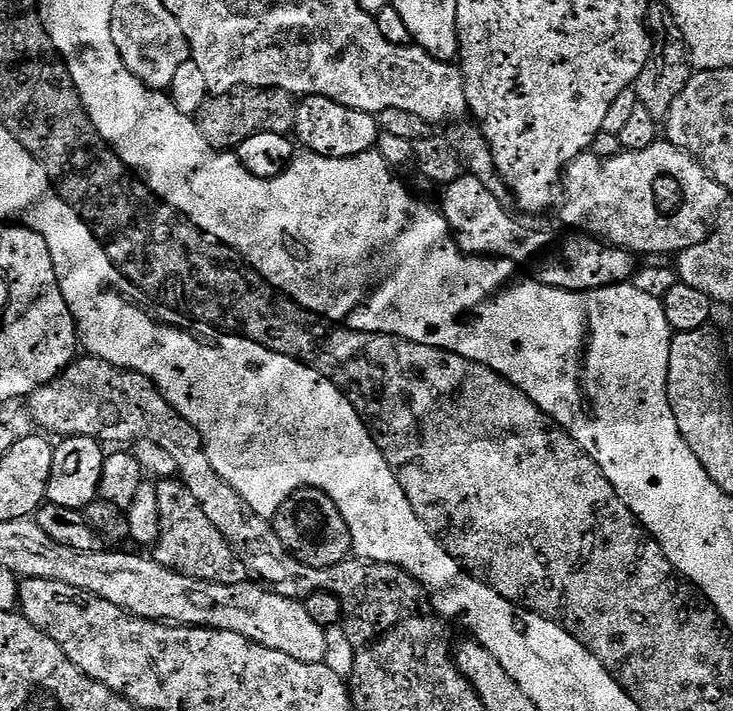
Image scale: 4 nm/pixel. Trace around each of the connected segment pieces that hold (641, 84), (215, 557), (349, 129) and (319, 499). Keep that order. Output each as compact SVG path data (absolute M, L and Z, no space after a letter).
M662 2L649 3L646 20L652 31L652 53L642 74L638 74L636 79L634 85L636 98L639 107L650 110L650 114L654 114L657 118L664 118L667 117L674 98L678 98L678 94L682 94L694 69L690 63L686 42L680 36L678 26L672 15L669 14L668 7Z
M173 478L159 481L156 493L160 511L160 537L154 545L154 559L163 568L211 584L243 584L249 579L248 569L232 551L228 539L216 529L214 522L206 518L202 506L183 480Z
M305 96L297 104L300 105L294 109L294 136L301 145L304 143L308 147L305 149L311 155L343 160L354 158L373 151L380 139L380 126L373 113L342 106L342 102L334 102L325 96Z
M302 488L274 514L274 527L282 546L311 568L333 568L353 555L350 526L334 502L317 488Z

